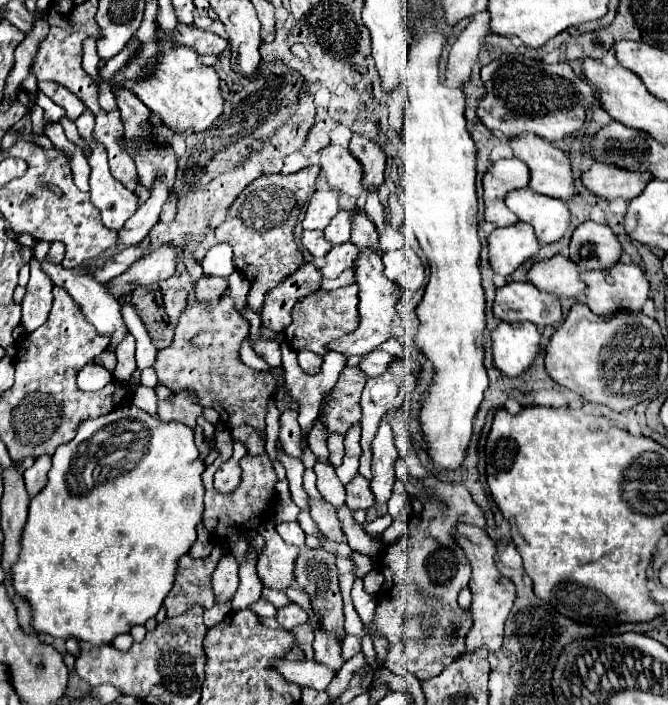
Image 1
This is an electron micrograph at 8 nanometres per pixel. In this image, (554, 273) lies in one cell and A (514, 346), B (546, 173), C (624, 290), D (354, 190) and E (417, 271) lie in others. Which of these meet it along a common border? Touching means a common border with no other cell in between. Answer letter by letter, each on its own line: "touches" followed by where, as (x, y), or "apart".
A: apart
B: apart
C: touches (583, 283)
D: apart
E: apart

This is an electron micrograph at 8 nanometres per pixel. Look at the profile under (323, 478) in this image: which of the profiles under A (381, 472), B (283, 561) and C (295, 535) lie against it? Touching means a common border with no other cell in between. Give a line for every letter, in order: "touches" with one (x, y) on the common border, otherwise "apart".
A: apart
B: apart
C: apart

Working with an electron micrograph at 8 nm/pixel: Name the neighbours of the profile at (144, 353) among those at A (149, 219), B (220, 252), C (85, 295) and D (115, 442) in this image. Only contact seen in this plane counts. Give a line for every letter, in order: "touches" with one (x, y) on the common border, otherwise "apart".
A: apart
B: apart
C: touches (123, 317)
D: apart

